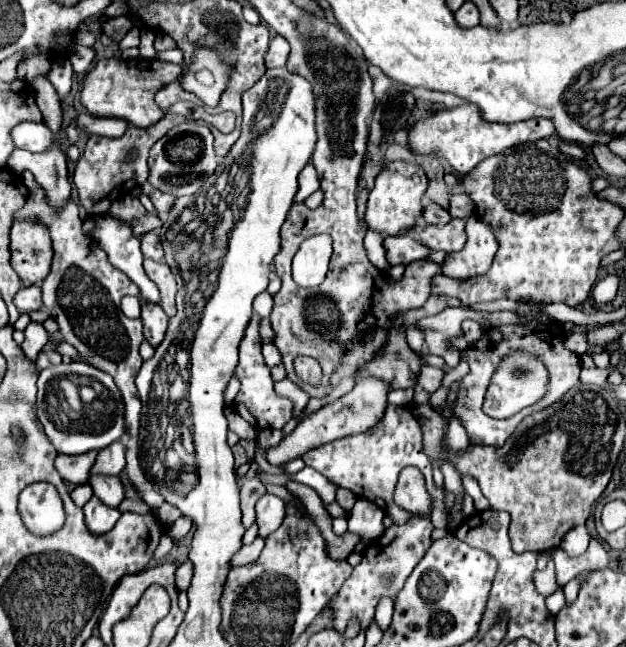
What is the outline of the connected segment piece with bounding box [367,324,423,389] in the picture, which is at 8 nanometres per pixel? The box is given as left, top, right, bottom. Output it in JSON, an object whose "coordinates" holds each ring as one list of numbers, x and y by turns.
{"coordinates":[[394,324,389,331,389,339,381,349,383,357,367,363,371,377,381,377,391,383,391,389,415,387,419,371,423,367,423,357,415,353,405,339,405,331]]}

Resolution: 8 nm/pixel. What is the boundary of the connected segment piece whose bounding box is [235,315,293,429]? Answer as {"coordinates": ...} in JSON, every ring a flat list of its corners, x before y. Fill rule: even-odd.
{"coordinates":[[255,315,245,331,243,343,239,345,239,365,235,375,241,379,241,391,235,397,235,409,255,429,281,429,293,417,293,405,289,399,279,397,273,391,273,379,261,355,261,339,257,327,259,327,259,317]]}

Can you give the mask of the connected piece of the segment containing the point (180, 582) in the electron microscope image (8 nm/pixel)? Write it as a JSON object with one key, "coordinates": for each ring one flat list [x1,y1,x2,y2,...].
{"coordinates":[[189,561,181,564,175,572,176,587,179,591,187,591,193,575,193,564]]}

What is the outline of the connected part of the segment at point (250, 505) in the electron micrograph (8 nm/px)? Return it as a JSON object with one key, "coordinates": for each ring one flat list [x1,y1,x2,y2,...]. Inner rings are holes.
{"coordinates":[[259,477,245,479,241,485,241,509,243,509,243,525,251,527,255,521,255,503,259,497,265,495,265,485,259,481]]}

